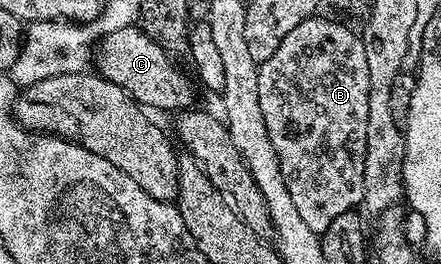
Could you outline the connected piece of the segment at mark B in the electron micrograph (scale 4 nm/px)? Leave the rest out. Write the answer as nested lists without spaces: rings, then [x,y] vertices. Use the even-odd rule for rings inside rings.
[[[314,16],[303,20],[285,39],[279,48],[275,48],[275,56],[271,60],[260,63],[257,67],[259,76],[259,108],[263,111],[263,120],[267,124],[267,136],[271,136],[271,144],[275,144],[275,156],[279,156],[279,168],[283,172],[283,180],[287,184],[287,192],[291,192],[291,200],[299,216],[303,216],[307,228],[320,235],[335,220],[335,216],[348,210],[357,210],[364,200],[363,168],[367,152],[367,96],[371,92],[371,79],[367,77],[367,55],[363,52],[363,40],[360,33],[333,18]]]

